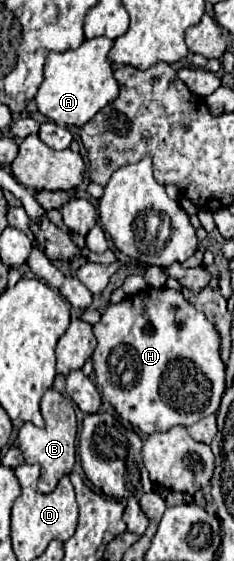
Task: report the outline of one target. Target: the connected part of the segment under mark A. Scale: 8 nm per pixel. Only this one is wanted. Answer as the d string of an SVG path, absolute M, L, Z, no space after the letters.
M93 38L85 40L75 50L49 52L45 62L45 80L35 96L39 112L63 126L83 126L105 104L115 100L119 96L119 86L113 78L111 62L107 60L111 46L113 42L109 38Z

